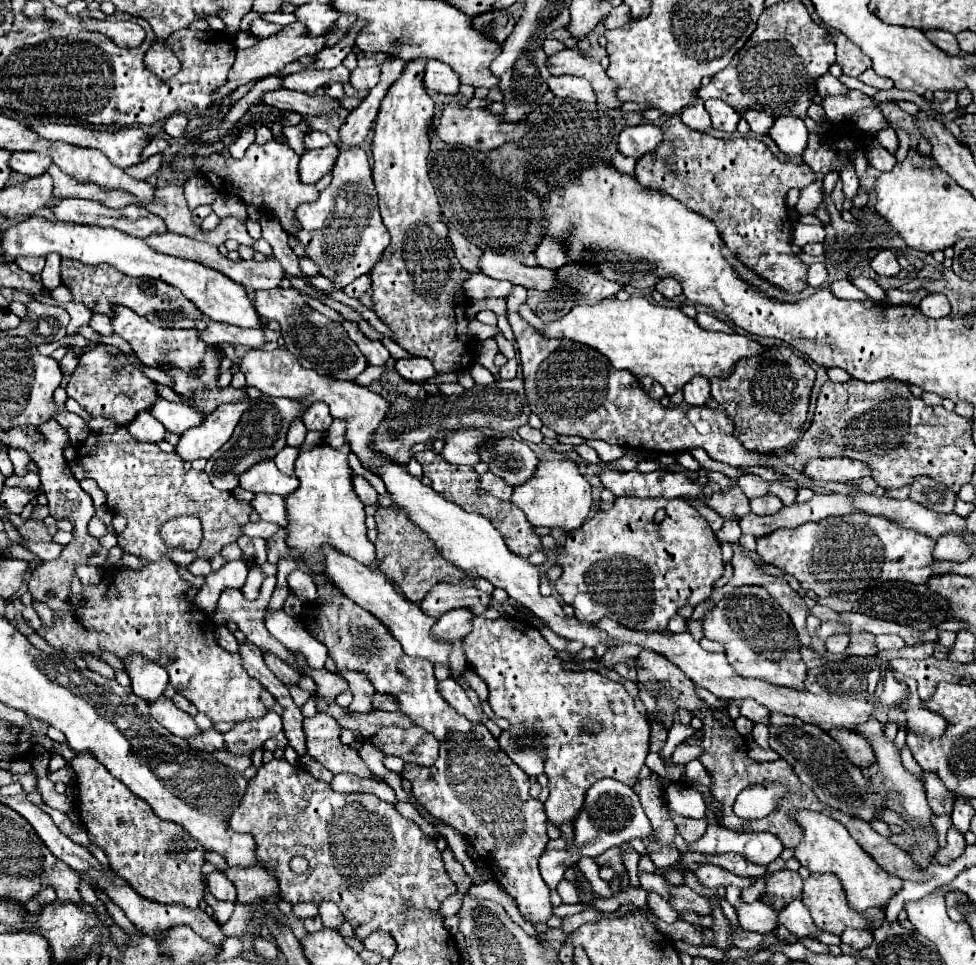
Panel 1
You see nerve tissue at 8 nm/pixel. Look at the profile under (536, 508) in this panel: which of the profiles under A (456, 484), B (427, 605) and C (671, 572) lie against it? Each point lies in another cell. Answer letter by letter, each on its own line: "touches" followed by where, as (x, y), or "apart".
A: touches (523, 512)
B: apart
C: touches (581, 525)

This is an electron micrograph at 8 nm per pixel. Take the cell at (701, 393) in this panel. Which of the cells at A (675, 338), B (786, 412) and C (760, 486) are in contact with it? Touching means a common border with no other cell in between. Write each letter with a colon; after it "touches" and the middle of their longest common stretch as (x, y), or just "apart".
A: touches (693, 377)
B: touches (709, 389)
C: apart

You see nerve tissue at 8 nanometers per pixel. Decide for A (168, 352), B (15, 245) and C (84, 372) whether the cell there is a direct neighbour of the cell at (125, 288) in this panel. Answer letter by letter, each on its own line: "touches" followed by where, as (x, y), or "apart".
A: touches (146, 318)
B: touches (140, 276)
C: apart

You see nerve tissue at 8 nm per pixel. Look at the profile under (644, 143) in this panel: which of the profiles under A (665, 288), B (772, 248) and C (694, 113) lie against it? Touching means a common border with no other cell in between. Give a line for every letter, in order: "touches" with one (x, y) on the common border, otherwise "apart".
A: apart
B: touches (655, 147)
C: apart

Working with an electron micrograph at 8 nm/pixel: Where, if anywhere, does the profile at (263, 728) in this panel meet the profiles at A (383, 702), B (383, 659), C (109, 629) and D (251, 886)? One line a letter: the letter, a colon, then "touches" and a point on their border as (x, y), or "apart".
A: apart
B: apart
C: touches (252, 718)
D: apart

